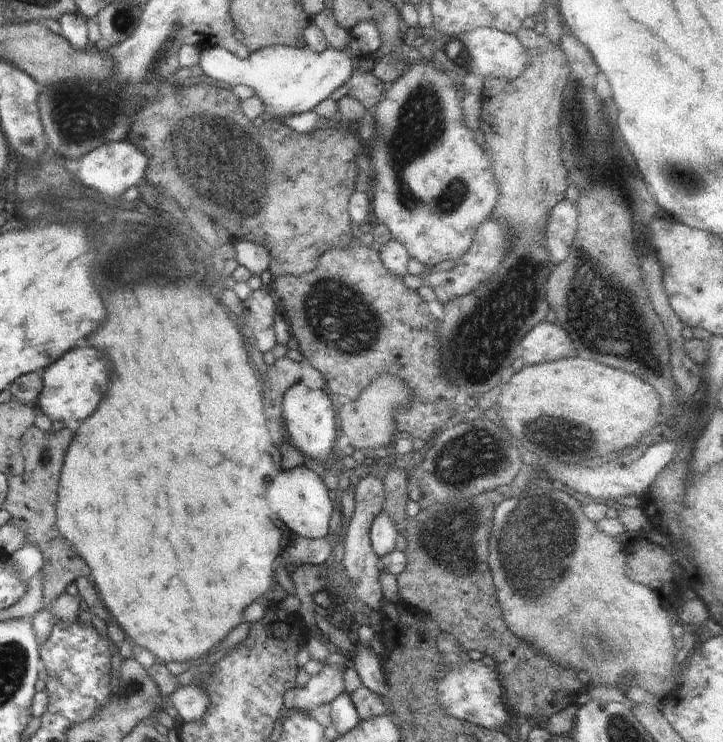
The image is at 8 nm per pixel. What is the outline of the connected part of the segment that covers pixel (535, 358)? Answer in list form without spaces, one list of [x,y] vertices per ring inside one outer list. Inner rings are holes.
[[[551,318],[540,321],[520,342],[526,364],[550,362],[560,358],[574,358],[576,350],[570,336],[562,326]]]

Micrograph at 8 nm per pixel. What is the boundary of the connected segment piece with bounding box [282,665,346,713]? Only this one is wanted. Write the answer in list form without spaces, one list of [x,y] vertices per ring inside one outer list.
[[[326,665],[320,674],[316,674],[316,676],[312,675],[310,680],[304,684],[304,687],[290,689],[282,695],[282,698],[284,698],[285,712],[299,710],[309,713],[314,712],[318,706],[332,704],[337,696],[340,696],[340,694],[346,691],[342,676],[343,671],[337,669],[336,666]]]

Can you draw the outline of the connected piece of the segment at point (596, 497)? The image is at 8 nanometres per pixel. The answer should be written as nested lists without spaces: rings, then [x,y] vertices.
[[[662,439],[644,449],[644,456],[633,460],[628,454],[622,456],[618,460],[610,460],[606,464],[598,464],[598,466],[582,466],[582,464],[558,464],[558,462],[550,462],[546,464],[546,472],[560,480],[562,484],[566,484],[568,488],[576,490],[578,494],[584,494],[586,498],[583,500],[592,502],[613,501],[618,506],[618,500],[633,494],[641,498],[645,498],[649,486],[656,480],[657,475],[665,466],[676,456],[676,444],[674,442],[665,442]]]

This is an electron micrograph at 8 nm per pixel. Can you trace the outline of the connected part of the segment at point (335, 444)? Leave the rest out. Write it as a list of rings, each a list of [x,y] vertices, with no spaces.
[[[300,381],[290,386],[283,394],[283,422],[289,435],[289,443],[296,447],[310,460],[316,460],[316,465],[322,464],[332,456],[341,444],[337,430],[337,416],[332,407],[332,401],[322,389],[310,389]]]

